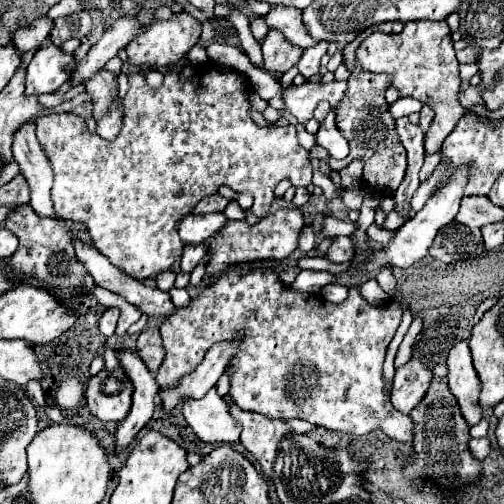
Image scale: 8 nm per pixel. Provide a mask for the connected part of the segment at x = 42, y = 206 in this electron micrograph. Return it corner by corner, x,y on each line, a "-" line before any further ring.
24,123
16,131
14,145
12,145
14,161
18,163
20,173
30,185
30,207
34,209
34,213
38,213
40,217
60,219
54,213
52,199
50,199
50,189
54,181
52,167
48,163
48,157
44,155
44,149
38,143
34,129
36,127
32,123

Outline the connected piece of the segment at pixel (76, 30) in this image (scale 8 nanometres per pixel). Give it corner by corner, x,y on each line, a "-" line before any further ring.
86,11
72,13
68,17
60,17
54,21
52,35
58,35
58,45
62,45
68,39
82,39
88,35
92,27
92,19

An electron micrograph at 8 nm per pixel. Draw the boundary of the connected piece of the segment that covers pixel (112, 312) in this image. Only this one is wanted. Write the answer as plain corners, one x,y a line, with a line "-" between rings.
110,307
110,309
104,311
104,315
100,317
100,333
102,333
104,337
114,335
118,317
120,317
120,309
116,309
116,307

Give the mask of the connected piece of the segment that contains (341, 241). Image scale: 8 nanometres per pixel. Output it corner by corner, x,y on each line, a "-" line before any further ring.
334,237
334,243
330,245
326,259
332,263
346,263
348,259
352,259
352,251
354,243
350,237

